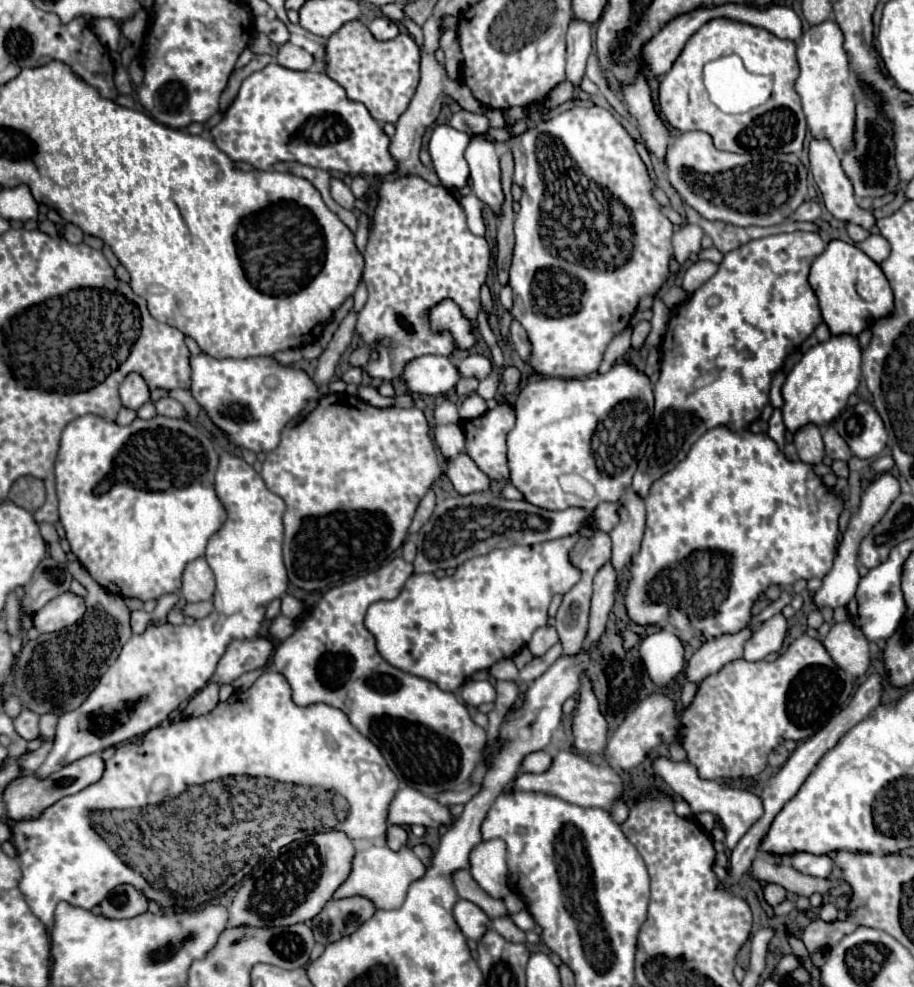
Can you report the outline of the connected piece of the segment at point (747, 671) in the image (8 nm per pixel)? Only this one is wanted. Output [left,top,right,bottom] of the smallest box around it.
[678,635,852,779]

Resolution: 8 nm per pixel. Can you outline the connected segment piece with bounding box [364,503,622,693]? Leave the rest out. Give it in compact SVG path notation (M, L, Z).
M600 503L594 511L592 523L580 527L578 533L552 539L536 545L514 545L506 549L494 549L488 555L468 559L456 569L454 575L436 577L434 573L418 575L414 573L400 595L392 601L376 601L368 607L366 629L376 637L378 653L392 667L402 669L410 675L422 677L436 683L442 691L456 693L472 673L480 669L490 669L500 659L510 659L516 651L528 645L532 633L548 623L548 607L556 593L568 593L580 579L580 569L570 561L570 553L582 537L592 537L596 531L610 533L618 521L622 503Z

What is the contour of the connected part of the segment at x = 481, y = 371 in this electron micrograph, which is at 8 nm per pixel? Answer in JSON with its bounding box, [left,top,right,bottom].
[458,355,492,381]

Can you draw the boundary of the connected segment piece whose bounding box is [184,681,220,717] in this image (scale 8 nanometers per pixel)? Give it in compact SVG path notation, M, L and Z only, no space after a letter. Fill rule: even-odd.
M210 681L196 697L190 699L188 707L184 709L186 717L198 717L198 715L206 715L210 713L216 705L218 705L218 683Z

